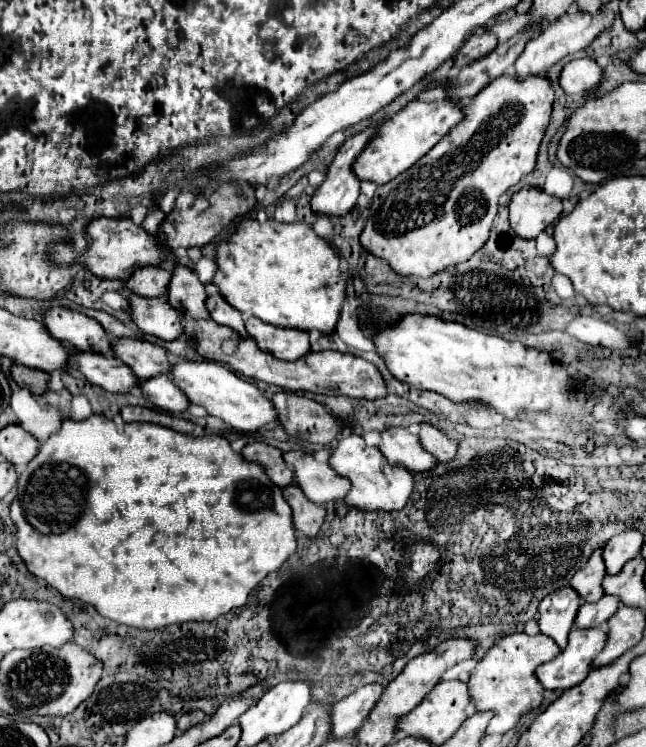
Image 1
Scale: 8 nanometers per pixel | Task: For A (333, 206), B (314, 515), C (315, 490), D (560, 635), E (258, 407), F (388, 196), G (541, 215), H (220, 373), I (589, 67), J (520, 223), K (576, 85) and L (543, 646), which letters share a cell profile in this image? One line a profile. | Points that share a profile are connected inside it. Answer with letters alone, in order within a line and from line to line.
A
B
C
D
E H
F
G J
I K
L

